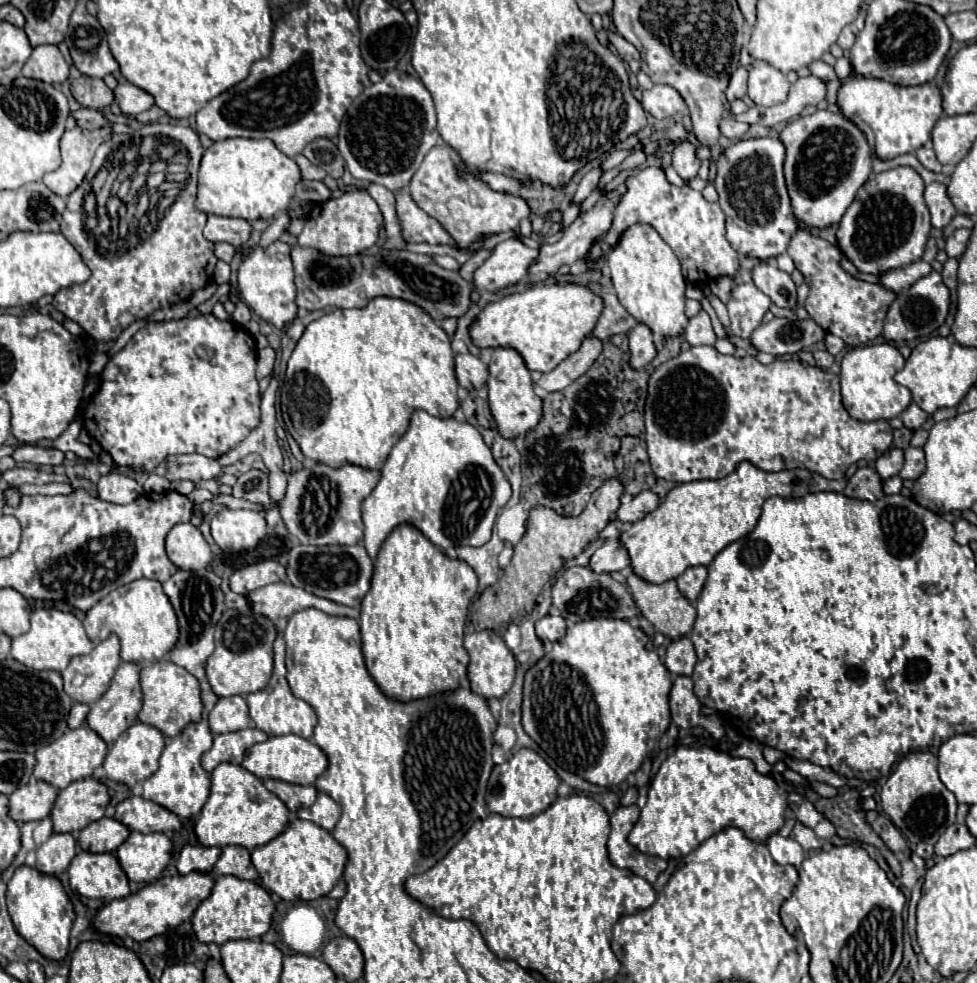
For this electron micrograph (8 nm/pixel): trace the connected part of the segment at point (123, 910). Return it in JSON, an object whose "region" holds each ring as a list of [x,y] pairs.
{"region":[[[191,872],[187,876],[161,876],[155,882],[147,884],[145,888],[141,888],[139,892],[121,898],[121,900],[113,900],[109,904],[105,904],[95,920],[93,926],[105,934],[111,936],[119,936],[119,938],[133,938],[137,942],[145,942],[153,936],[159,936],[163,932],[167,932],[169,928],[179,926],[181,922],[189,920],[197,906],[209,898],[211,888],[213,888],[215,878],[209,874],[199,874],[199,872]]]}

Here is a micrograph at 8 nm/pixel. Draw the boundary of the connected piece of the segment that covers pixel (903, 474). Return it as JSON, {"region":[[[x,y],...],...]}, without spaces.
{"region":[[[909,446],[905,450],[905,464],[901,468],[901,472],[897,474],[899,478],[903,480],[917,480],[925,470],[925,454],[923,454],[923,448],[913,448]]]}

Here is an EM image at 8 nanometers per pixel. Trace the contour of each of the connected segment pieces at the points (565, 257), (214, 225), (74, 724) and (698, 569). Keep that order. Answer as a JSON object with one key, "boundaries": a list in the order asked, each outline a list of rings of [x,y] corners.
{"boundaries":[[[[619,184],[617,188],[613,188],[611,192],[607,192],[605,196],[601,196],[591,210],[583,212],[581,216],[577,216],[575,222],[567,228],[567,232],[563,234],[563,238],[561,238],[559,242],[541,246],[539,258],[537,258],[537,262],[529,268],[529,274],[539,274],[539,272],[555,274],[555,272],[559,270],[559,266],[563,266],[563,264],[569,264],[569,266],[571,266],[575,260],[587,256],[589,250],[591,250],[591,246],[593,246],[597,240],[601,240],[603,236],[607,236],[607,230],[611,228],[611,222],[613,222],[613,210],[615,210],[615,206],[619,204],[619,198],[621,198],[625,192],[627,192],[627,186],[625,186],[625,184]]],[[[211,214],[203,234],[211,242],[229,242],[235,248],[239,248],[249,240],[251,224],[241,218],[223,218],[223,216]]],[[[75,702],[71,712],[69,712],[69,728],[81,728],[81,726],[85,726],[87,714],[89,714],[89,706]]],[[[691,566],[687,568],[679,578],[677,578],[677,586],[679,590],[687,596],[687,600],[691,604],[695,604],[703,584],[705,584],[705,578],[707,578],[707,568],[705,566]]]]}

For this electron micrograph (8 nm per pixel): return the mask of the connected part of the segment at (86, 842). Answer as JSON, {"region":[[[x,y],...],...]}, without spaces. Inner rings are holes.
{"region":[[[101,818],[79,832],[79,844],[87,852],[115,852],[129,836],[129,828],[115,818]]]}

